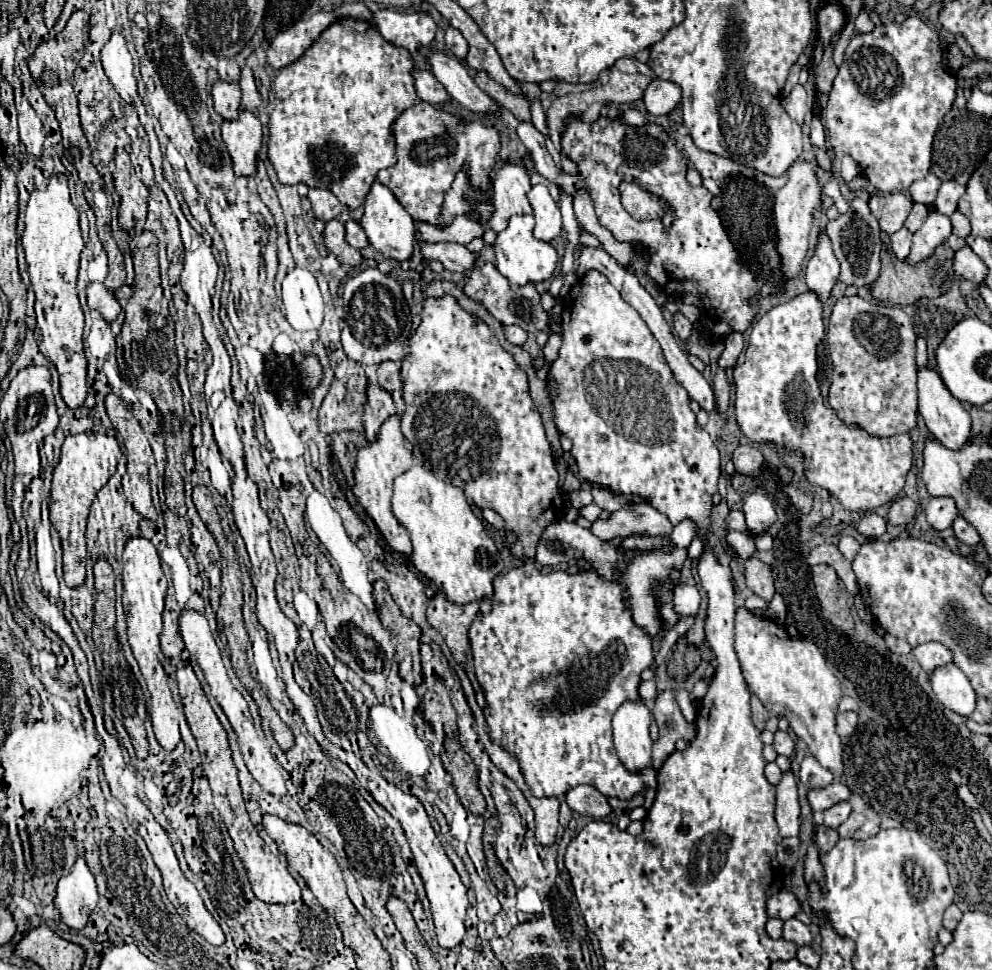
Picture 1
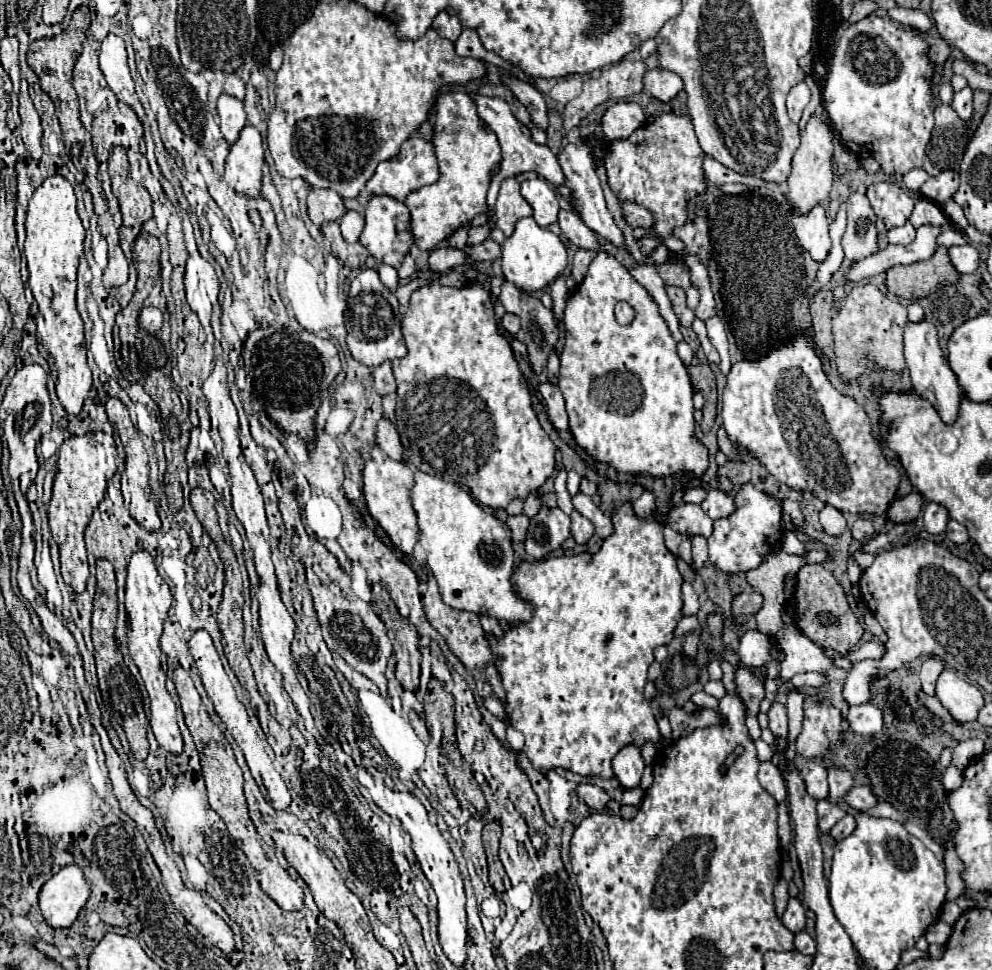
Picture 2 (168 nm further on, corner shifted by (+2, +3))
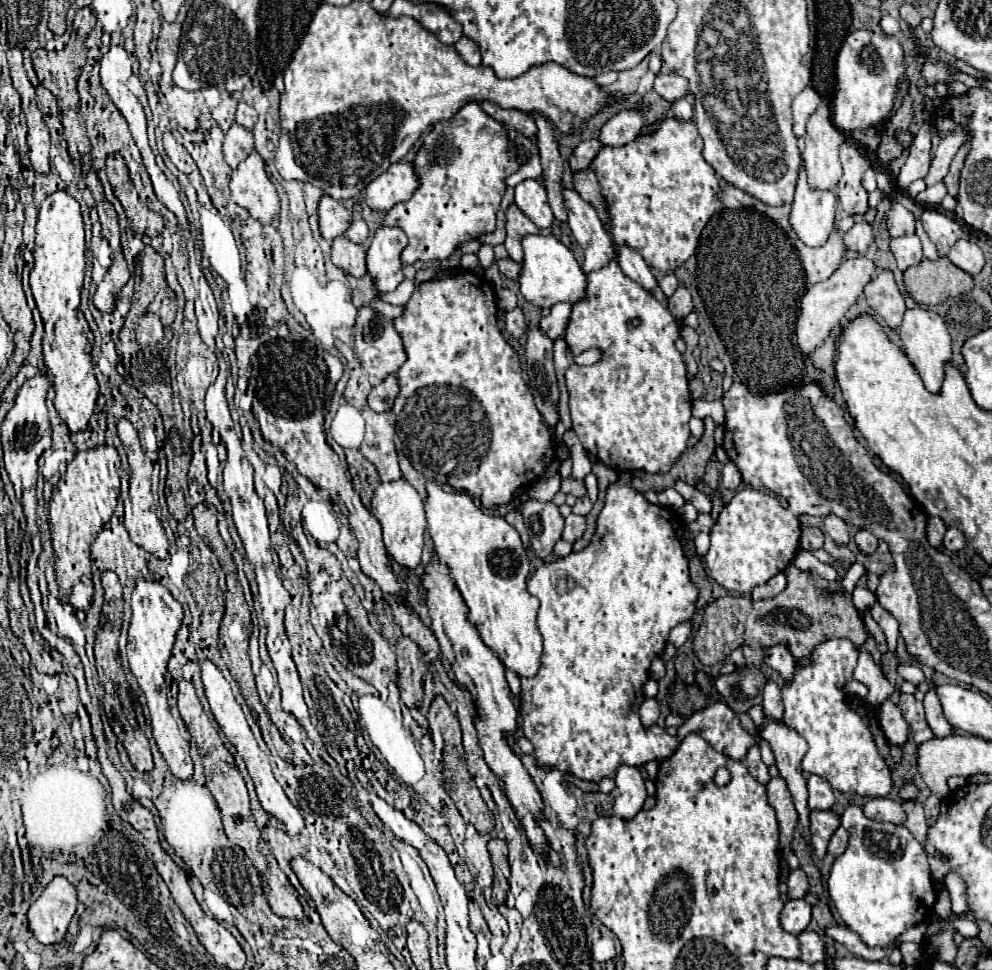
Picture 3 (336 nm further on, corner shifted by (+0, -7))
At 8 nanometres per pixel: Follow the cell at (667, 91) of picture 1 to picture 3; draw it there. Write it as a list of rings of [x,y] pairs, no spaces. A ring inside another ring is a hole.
[[[658,74],[654,80],[654,90],[668,100],[670,104],[680,100],[682,96],[686,96],[688,92],[688,80],[678,76],[678,74]]]

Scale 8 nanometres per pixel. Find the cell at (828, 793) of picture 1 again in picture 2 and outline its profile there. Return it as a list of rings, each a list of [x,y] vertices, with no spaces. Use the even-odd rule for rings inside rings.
[[[858,786],[850,790],[850,794],[846,796],[846,802],[856,810],[870,810],[878,804],[878,798],[872,794],[870,786]]]

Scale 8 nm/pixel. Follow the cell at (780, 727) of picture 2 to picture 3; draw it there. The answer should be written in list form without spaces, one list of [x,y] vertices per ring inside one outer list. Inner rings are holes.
[[[766,682],[762,708],[764,708],[766,716],[772,716],[772,720],[782,720],[784,704],[782,704],[782,696],[780,696],[780,690],[778,690],[776,682]]]

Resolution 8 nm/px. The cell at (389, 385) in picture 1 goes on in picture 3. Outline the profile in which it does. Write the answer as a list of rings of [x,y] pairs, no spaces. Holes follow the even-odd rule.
[[[390,374],[378,386],[372,388],[372,392],[368,396],[368,404],[374,412],[388,412],[396,400],[396,396],[398,396],[398,382],[396,382],[396,376]]]

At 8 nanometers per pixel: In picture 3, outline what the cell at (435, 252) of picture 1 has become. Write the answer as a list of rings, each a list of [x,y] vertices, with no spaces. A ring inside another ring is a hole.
[[[512,258],[498,260],[496,264],[498,264],[500,274],[504,274],[506,278],[510,278],[510,280],[516,280],[516,278],[518,278],[518,274],[520,274],[520,264],[518,264],[518,262],[514,262]]]

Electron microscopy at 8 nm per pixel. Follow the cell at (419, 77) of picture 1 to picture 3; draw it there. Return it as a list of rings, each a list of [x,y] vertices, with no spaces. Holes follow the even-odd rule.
[[[468,102],[448,122],[440,122],[440,140],[446,144],[426,144],[414,158],[420,186],[408,202],[396,204],[382,220],[388,226],[400,226],[408,236],[408,246],[402,252],[402,264],[414,264],[416,260],[446,260],[462,242],[480,238],[496,230],[496,212],[506,190],[506,178],[518,170],[518,164],[510,152],[510,140],[504,126],[488,116],[478,102]]]

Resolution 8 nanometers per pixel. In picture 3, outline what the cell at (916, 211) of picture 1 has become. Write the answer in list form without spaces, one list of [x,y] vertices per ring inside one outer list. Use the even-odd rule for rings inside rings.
[[[924,210],[920,222],[928,238],[936,244],[940,256],[944,256],[950,250],[950,246],[962,238],[960,224],[940,210]]]

